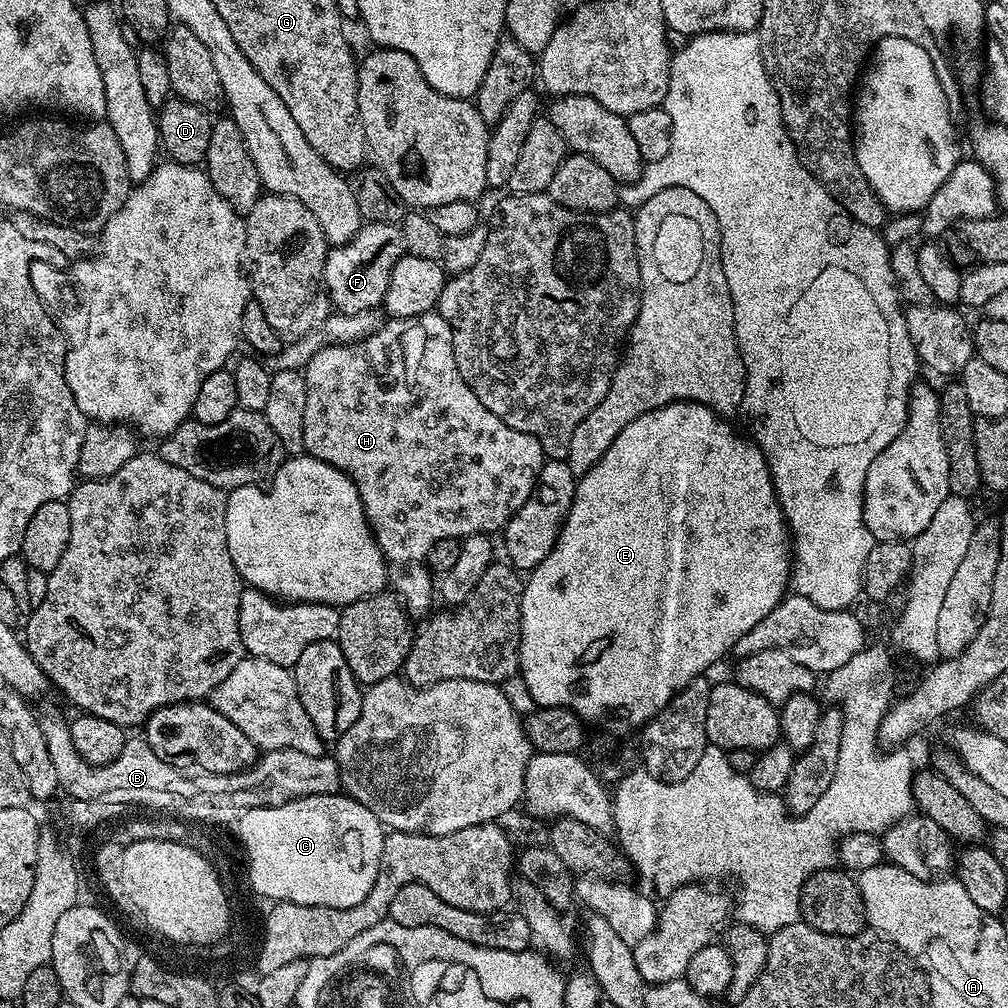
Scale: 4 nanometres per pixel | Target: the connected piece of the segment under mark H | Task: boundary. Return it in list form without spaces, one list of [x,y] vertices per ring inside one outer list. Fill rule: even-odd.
[[[433,310],[405,320],[389,319],[381,323],[375,332],[371,332],[364,340],[355,340],[353,344],[328,344],[302,370],[306,382],[306,410],[303,419],[303,451],[322,462],[330,462],[338,470],[342,470],[358,486],[358,494],[362,498],[364,513],[368,525],[372,528],[372,536],[382,550],[385,560],[392,566],[412,566],[423,561],[430,554],[430,546],[434,542],[442,542],[442,538],[460,540],[479,532],[496,534],[507,524],[508,519],[518,511],[530,498],[540,471],[544,468],[546,457],[538,438],[525,432],[514,430],[502,422],[466,386],[462,374],[458,374],[458,362],[454,362],[452,349],[452,331],[450,326],[440,317],[439,311]]]

